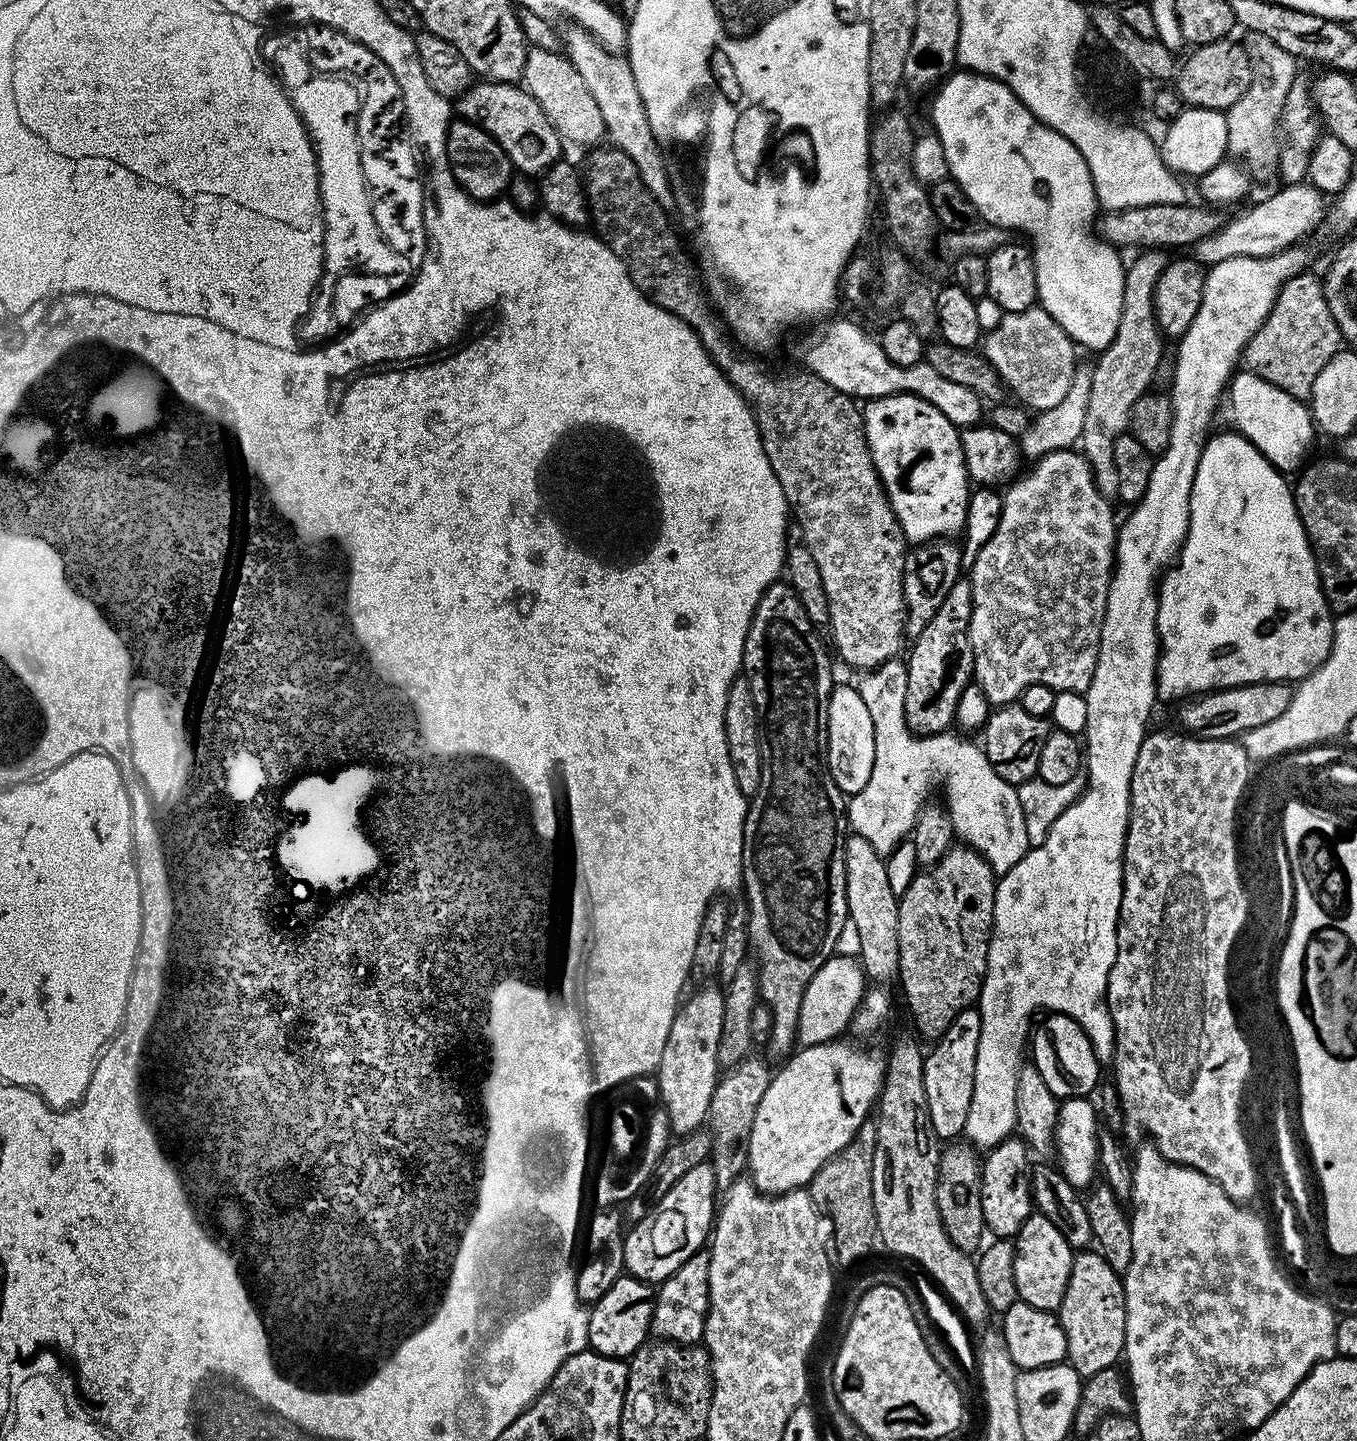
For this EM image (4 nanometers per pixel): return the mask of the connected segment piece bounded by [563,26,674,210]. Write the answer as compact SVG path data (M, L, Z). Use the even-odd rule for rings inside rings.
M577 26L571 29L563 37L564 52L578 74L582 74L598 105L607 139L624 152L626 158L634 162L634 166L638 166L646 190L654 194L663 208L671 209L674 204L672 180L668 177L668 167L664 165L664 155L659 142L654 138L654 130L650 130L650 118L646 118L646 106L642 102L642 94L638 94L638 82L634 82L627 57L605 49L587 30Z

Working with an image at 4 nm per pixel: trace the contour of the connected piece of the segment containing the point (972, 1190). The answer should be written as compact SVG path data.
M968 1142L949 1143L941 1151L940 1161L936 1167L936 1201L942 1226L950 1240L954 1242L954 1246L969 1254L979 1253L986 1240L986 1229L982 1218L981 1167L981 1153Z

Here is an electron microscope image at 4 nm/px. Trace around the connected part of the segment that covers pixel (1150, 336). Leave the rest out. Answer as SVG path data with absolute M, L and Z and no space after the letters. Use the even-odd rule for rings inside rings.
M1144 250L1133 264L1127 265L1122 290L1122 318L1118 318L1118 334L1114 342L1099 353L1096 368L1091 369L1090 402L1086 402L1086 418L1078 441L1079 451L1092 467L1094 482L1108 500L1118 497L1118 470L1114 470L1114 442L1129 431L1132 407L1138 398L1153 387L1152 379L1160 368L1165 341L1154 318L1154 286L1166 263L1160 250Z

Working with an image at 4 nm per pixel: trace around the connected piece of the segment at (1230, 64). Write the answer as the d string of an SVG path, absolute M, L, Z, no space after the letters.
M1225 38L1193 47L1191 51L1179 65L1178 75L1175 77L1177 80L1174 80L1176 92L1184 99L1185 105L1216 112L1232 108L1234 102L1238 102L1238 98L1242 98L1242 94L1250 86L1252 77L1250 58L1243 43L1236 41L1235 44L1232 38Z

